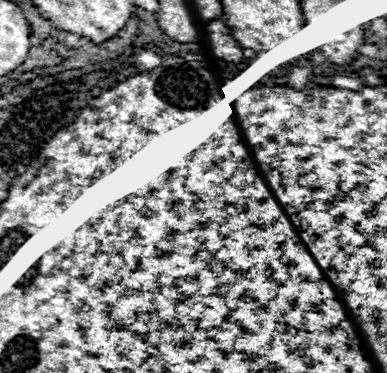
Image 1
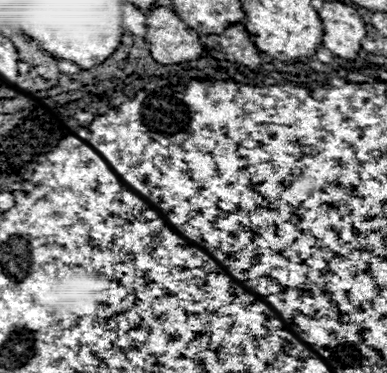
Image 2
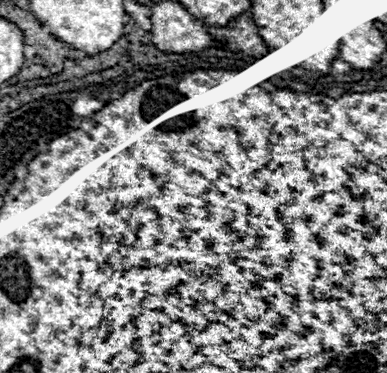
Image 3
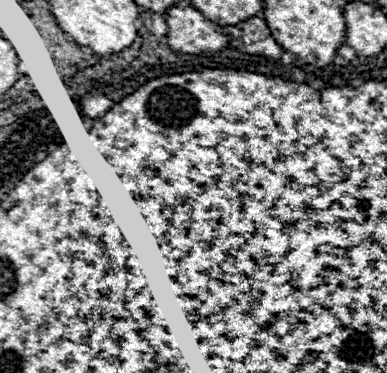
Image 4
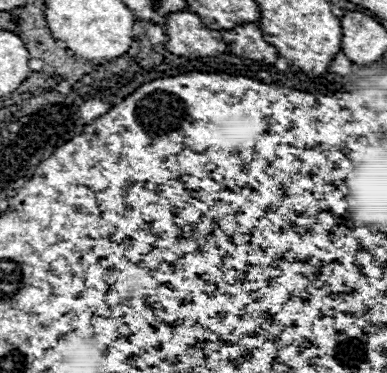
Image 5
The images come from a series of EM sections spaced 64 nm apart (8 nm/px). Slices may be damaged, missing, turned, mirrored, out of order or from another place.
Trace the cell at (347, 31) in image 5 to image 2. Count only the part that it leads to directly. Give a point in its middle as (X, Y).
(345, 32)

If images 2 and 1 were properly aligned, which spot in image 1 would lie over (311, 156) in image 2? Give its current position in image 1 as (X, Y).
(309, 160)

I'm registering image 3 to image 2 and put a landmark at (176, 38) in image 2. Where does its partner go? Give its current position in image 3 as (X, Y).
(176, 28)

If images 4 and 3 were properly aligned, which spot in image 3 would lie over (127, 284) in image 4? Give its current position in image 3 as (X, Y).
(141, 285)

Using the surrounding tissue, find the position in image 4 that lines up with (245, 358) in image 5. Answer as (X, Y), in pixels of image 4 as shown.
(250, 355)

